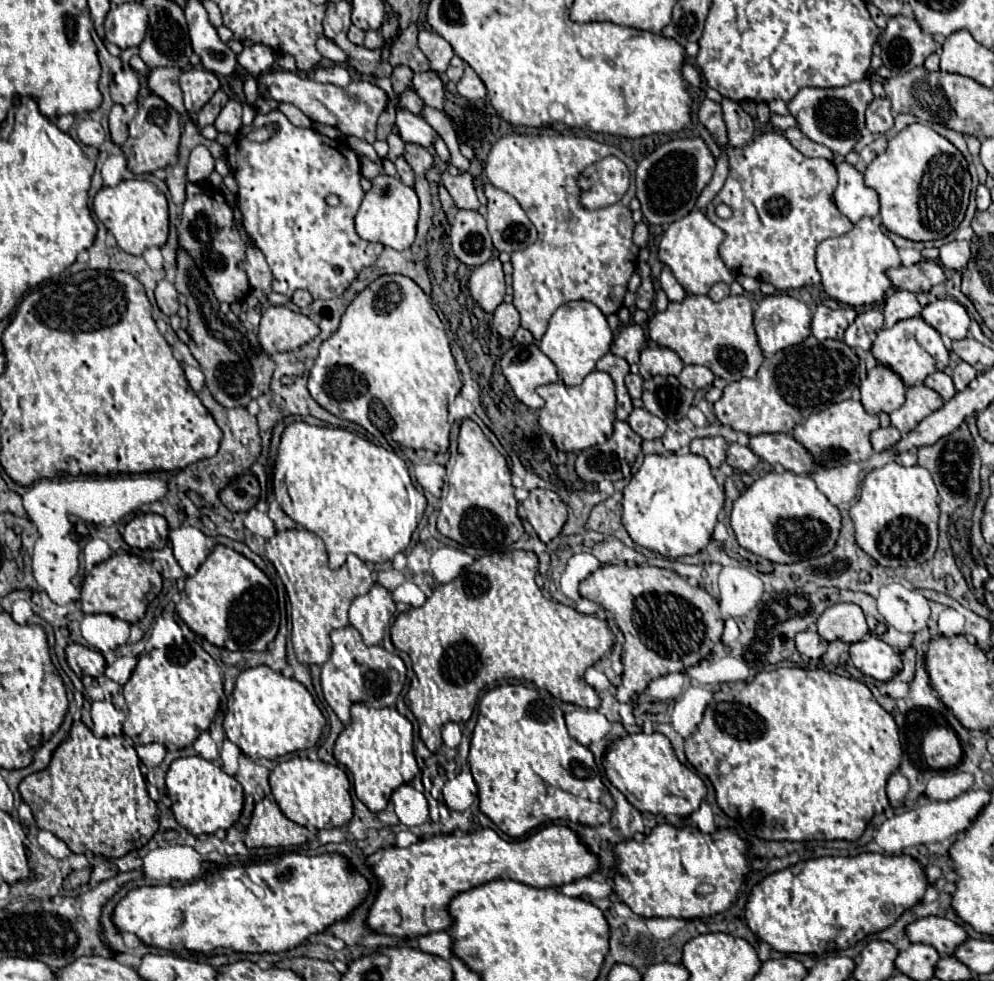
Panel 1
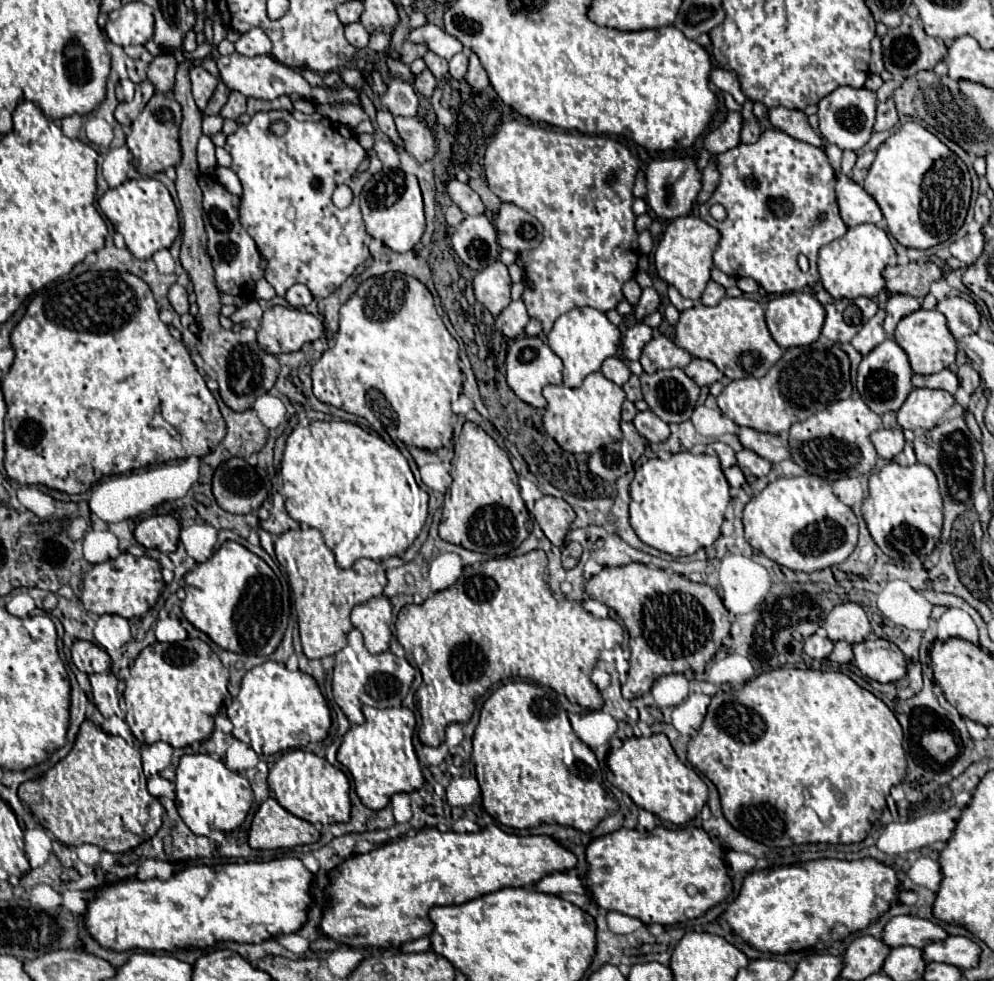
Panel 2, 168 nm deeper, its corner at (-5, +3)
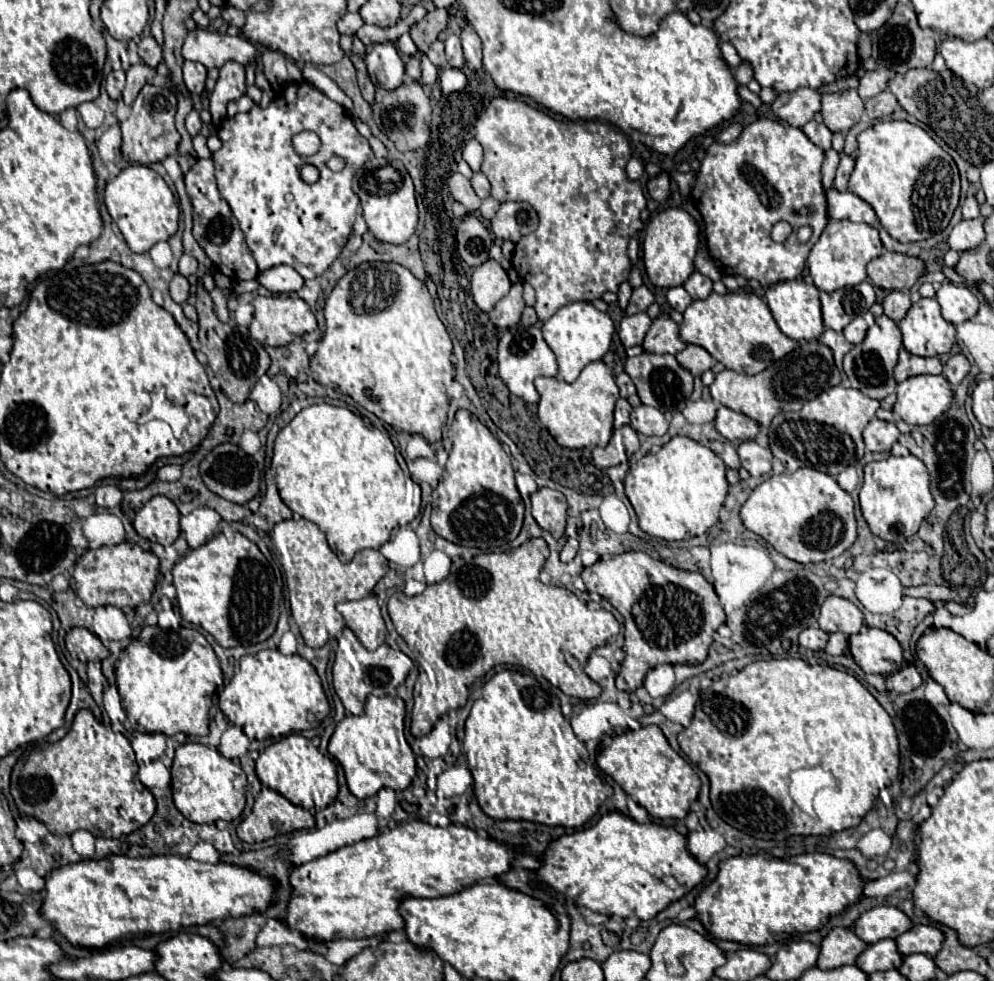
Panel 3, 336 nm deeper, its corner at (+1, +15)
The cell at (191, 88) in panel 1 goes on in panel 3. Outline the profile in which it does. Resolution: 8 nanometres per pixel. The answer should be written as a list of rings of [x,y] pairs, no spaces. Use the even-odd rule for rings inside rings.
[[[184,61],[184,85],[192,95],[200,95],[206,83],[206,67],[194,61]]]

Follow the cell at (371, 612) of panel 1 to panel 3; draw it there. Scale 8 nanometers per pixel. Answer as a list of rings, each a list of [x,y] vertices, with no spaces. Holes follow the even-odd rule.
[[[368,595],[358,601],[344,601],[336,609],[344,615],[346,625],[356,633],[368,651],[374,651],[384,643],[386,625],[376,595]]]

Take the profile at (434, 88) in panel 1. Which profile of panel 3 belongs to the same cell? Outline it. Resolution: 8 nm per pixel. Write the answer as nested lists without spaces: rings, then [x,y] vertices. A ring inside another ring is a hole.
[[[414,55],[414,57],[406,59],[406,73],[408,73],[414,81],[420,81],[420,77],[422,77],[422,69],[420,69],[420,55]]]

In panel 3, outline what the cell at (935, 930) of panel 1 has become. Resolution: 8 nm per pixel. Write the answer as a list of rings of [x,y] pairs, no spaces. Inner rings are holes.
[[[878,905],[866,911],[854,925],[854,933],[866,941],[876,943],[880,939],[896,939],[900,933],[912,929],[912,919],[904,911],[892,905]]]

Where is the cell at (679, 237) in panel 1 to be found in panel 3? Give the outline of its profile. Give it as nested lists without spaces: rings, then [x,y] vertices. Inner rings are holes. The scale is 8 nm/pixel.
[[[680,207],[660,211],[656,217],[652,217],[644,235],[644,267],[650,283],[664,289],[682,285],[696,269],[694,257],[698,249],[700,249],[700,229],[696,219]]]

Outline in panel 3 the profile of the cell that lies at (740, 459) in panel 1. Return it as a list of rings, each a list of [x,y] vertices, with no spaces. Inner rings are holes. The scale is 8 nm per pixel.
[[[742,441],[738,445],[738,455],[740,455],[740,463],[742,467],[752,475],[764,475],[772,469],[772,451],[768,447],[758,445],[756,441]]]

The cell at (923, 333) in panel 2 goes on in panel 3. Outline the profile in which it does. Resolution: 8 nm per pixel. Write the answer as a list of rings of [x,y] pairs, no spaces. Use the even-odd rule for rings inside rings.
[[[936,299],[912,303],[906,317],[898,323],[904,349],[918,357],[940,357],[954,345],[954,325],[944,321]]]

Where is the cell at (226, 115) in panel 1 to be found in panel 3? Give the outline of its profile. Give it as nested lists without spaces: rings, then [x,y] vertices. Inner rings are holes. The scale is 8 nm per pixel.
[[[228,61],[220,69],[220,79],[210,95],[210,113],[212,113],[212,125],[218,127],[220,121],[226,117],[226,105],[228,101],[240,99],[246,95],[246,85],[244,85],[244,67],[236,61]]]

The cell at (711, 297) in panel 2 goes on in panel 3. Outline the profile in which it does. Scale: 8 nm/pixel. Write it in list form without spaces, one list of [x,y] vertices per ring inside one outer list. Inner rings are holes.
[[[694,271],[688,281],[684,283],[684,289],[690,293],[692,299],[706,299],[712,291],[712,279],[702,275],[700,271]]]

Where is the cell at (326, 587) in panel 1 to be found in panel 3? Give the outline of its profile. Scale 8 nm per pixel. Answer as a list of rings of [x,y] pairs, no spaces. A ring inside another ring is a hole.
[[[298,515],[288,521],[280,521],[272,529],[270,539],[280,553],[280,563],[286,573],[292,617],[304,643],[312,649],[326,645],[330,637],[344,629],[344,617],[336,611],[336,605],[342,601],[364,599],[388,571],[386,557],[376,549],[362,549],[352,557],[350,563],[342,563],[336,553],[330,551],[318,525]]]

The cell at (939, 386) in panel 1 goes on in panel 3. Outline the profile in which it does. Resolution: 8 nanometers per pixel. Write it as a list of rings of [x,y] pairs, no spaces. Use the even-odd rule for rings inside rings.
[[[900,349],[894,377],[900,383],[912,375],[942,375],[942,363],[938,357],[916,357],[906,349]]]

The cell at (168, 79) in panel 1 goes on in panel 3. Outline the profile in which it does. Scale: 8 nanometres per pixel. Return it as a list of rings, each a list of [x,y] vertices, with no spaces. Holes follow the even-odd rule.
[[[154,37],[140,39],[140,43],[138,43],[138,55],[152,69],[156,69],[162,63],[162,47],[154,41]]]

